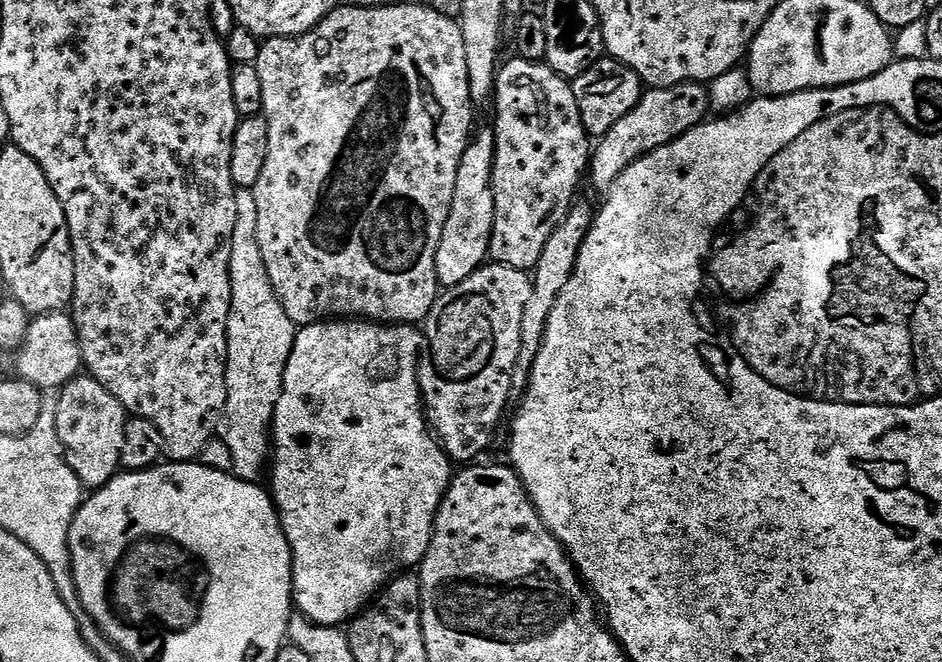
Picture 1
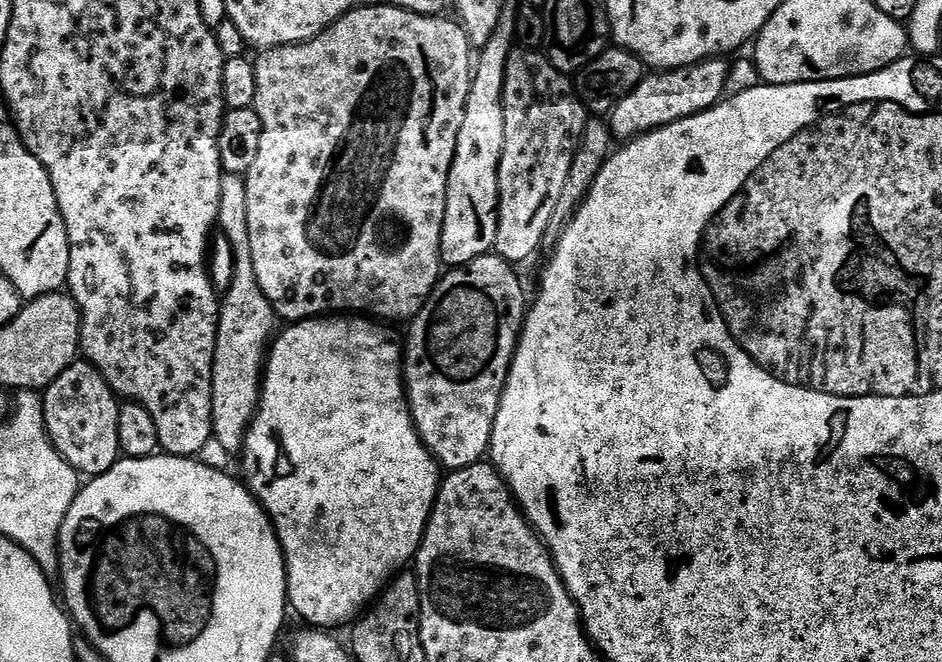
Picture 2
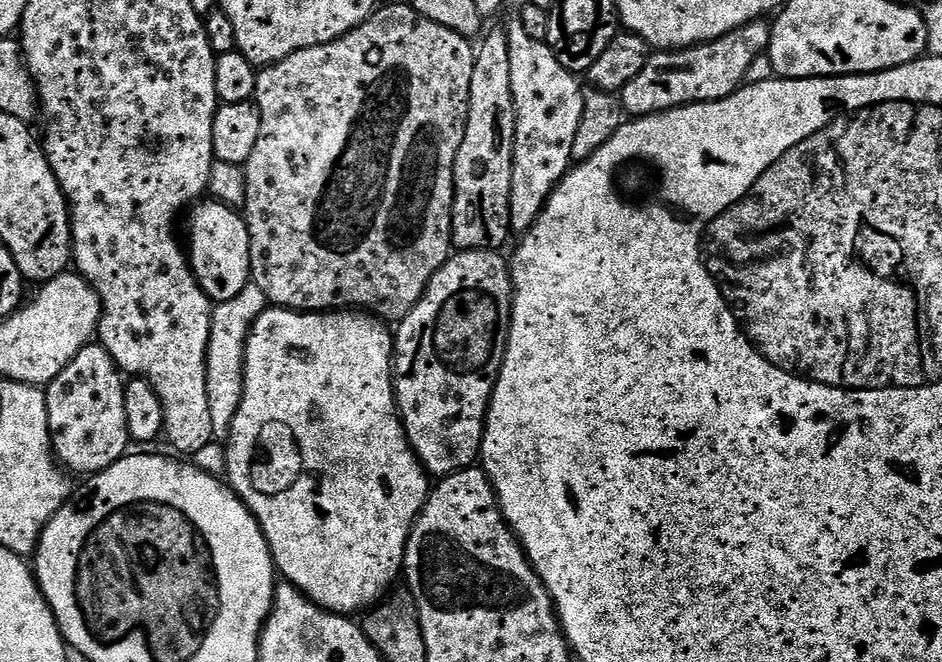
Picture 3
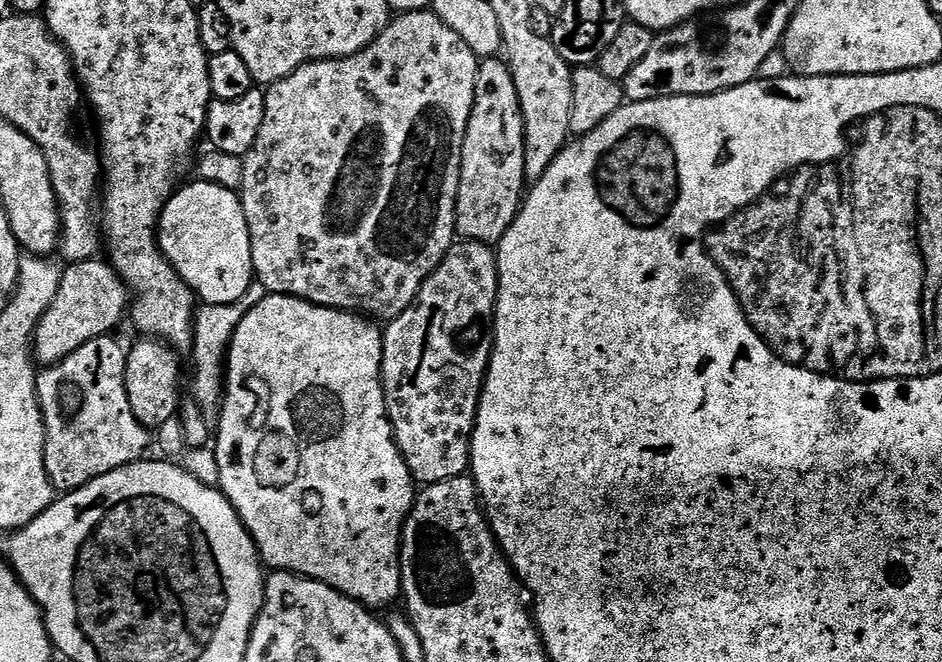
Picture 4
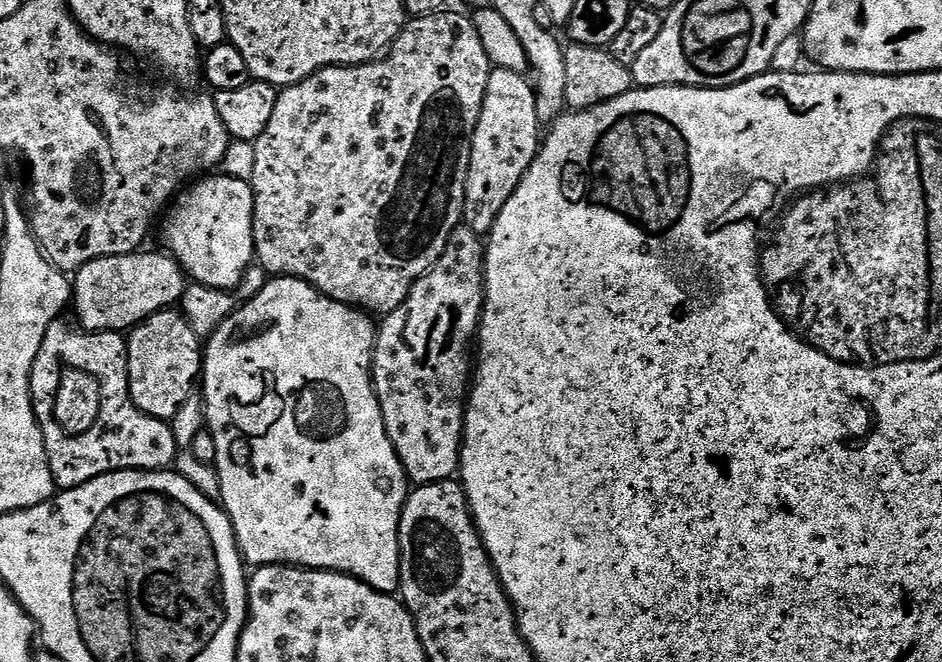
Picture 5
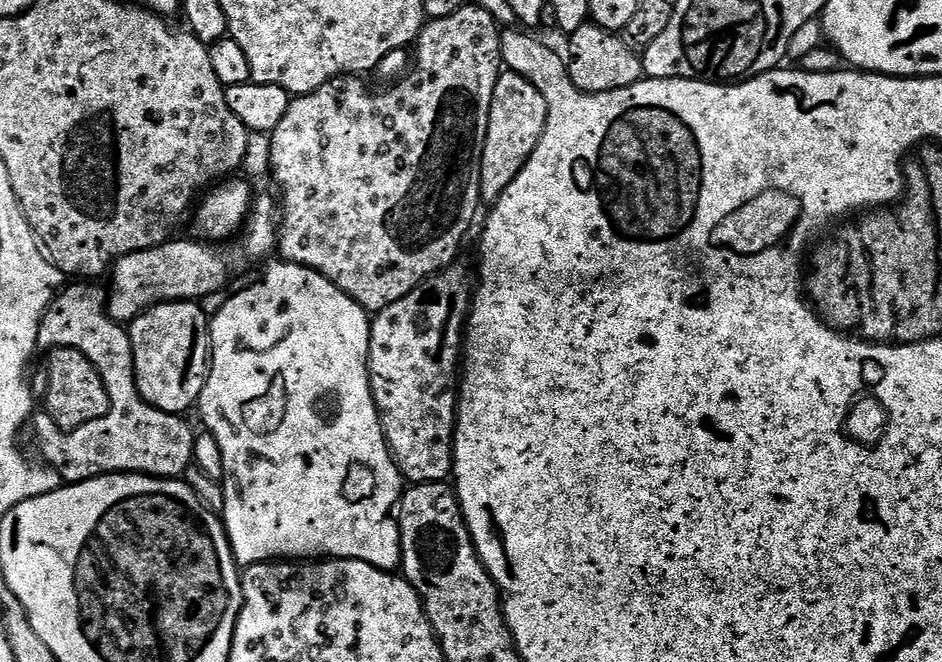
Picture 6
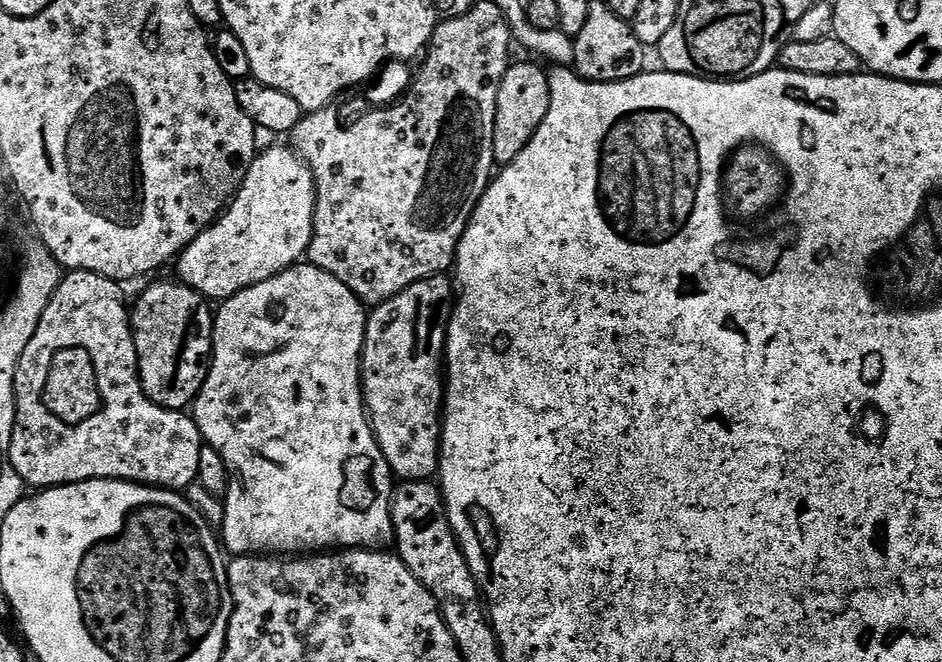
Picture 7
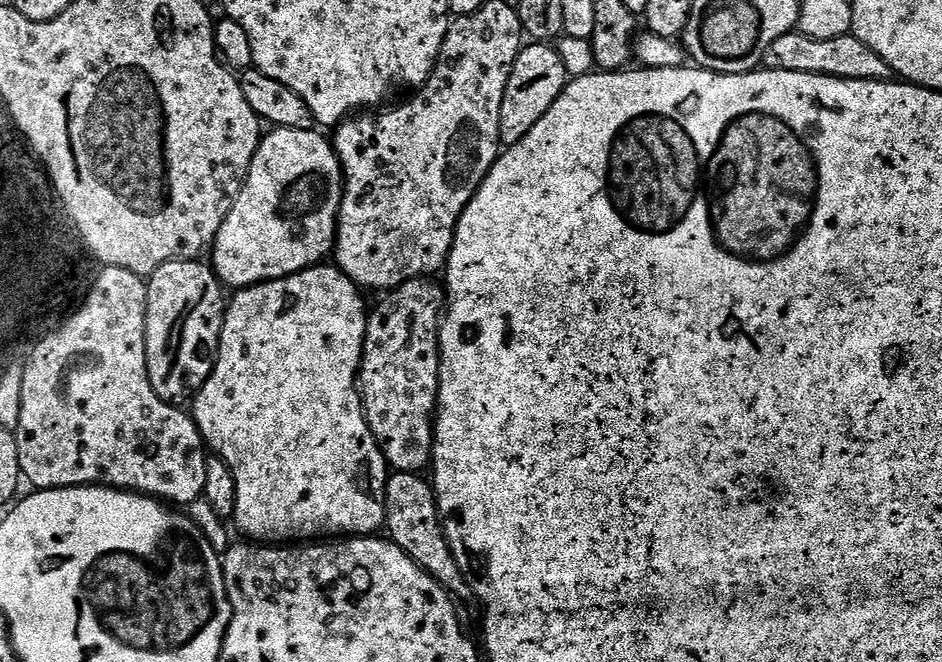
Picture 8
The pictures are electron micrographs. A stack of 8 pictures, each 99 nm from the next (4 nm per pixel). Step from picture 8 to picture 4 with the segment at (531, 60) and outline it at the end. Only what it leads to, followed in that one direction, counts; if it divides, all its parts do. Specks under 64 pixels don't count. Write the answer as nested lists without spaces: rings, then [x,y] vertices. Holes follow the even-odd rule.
[[[500,58],[480,60],[474,90],[474,110],[462,146],[460,185],[456,199],[456,231],[465,240],[497,245],[514,222],[526,195],[524,119],[518,90],[507,63]]]

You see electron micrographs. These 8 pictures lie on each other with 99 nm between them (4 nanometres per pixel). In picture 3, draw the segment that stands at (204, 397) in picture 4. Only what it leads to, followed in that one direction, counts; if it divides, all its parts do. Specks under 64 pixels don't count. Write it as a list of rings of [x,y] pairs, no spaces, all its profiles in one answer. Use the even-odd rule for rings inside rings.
[[[251,282],[230,301],[213,307],[206,358],[206,394],[210,398],[210,422],[214,422],[212,434],[217,441],[227,441],[234,414],[238,414],[244,393],[244,344],[248,341],[254,322],[267,307],[266,294],[262,294],[258,285]]]

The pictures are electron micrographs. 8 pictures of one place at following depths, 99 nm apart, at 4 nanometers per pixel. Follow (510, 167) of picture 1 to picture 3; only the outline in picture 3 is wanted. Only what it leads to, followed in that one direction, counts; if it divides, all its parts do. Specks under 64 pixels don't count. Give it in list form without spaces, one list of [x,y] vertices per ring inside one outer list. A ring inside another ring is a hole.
[[[512,18],[506,24],[508,45],[510,46],[510,90],[514,94],[514,110],[516,111],[516,141],[514,142],[514,162],[512,163],[512,178],[510,180],[510,222],[511,231],[517,234],[529,232],[538,222],[542,210],[553,190],[563,182],[573,163],[571,150],[574,138],[577,137],[579,123],[583,116],[585,89],[580,86],[577,73],[566,70],[562,62],[550,50],[543,40],[530,38],[518,18]]]

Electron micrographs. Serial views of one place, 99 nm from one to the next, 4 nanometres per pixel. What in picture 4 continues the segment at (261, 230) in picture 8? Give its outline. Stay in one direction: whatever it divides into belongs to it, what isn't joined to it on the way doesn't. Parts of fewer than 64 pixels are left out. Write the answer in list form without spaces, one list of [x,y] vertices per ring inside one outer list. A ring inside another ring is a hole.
[[[100,258],[78,260],[67,265],[60,277],[57,296],[50,302],[50,310],[40,319],[34,337],[34,356],[41,365],[59,364],[78,346],[99,336],[115,333],[120,319],[130,308],[130,293],[112,265]]]

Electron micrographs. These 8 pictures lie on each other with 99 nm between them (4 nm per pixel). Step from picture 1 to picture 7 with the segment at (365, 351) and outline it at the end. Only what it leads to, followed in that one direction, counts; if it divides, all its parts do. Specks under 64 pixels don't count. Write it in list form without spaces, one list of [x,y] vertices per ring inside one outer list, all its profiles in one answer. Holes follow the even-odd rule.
[[[311,262],[295,264],[266,282],[258,282],[234,294],[215,309],[212,358],[208,366],[208,376],[194,401],[194,419],[203,443],[218,452],[231,477],[228,491],[223,497],[222,544],[229,553],[232,551],[233,557],[253,554],[320,554],[325,550],[380,550],[387,545],[384,544],[387,540],[389,543],[393,539],[392,467],[386,462],[376,436],[372,433],[362,387],[362,357],[368,318],[365,305],[360,303],[351,290],[342,286],[342,282],[334,278],[334,274],[326,274],[326,270],[315,268]]]

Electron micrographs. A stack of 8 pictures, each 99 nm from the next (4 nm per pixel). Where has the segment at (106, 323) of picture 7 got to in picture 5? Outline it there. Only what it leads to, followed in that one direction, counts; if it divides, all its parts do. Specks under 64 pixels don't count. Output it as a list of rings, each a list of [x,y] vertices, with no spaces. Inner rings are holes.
[[[67,319],[55,320],[46,330],[46,338],[42,342],[42,350],[34,358],[34,366],[30,370],[30,398],[36,420],[42,430],[42,438],[46,446],[46,454],[50,462],[52,477],[56,480],[57,489],[77,488],[99,476],[111,472],[158,472],[168,470],[176,463],[176,438],[171,423],[159,420],[134,406],[128,381],[128,342],[118,332],[85,332],[71,328]],[[67,366],[86,371],[101,384],[101,412],[90,430],[81,436],[68,436],[62,426],[55,420],[55,394],[59,386],[62,369]]]

